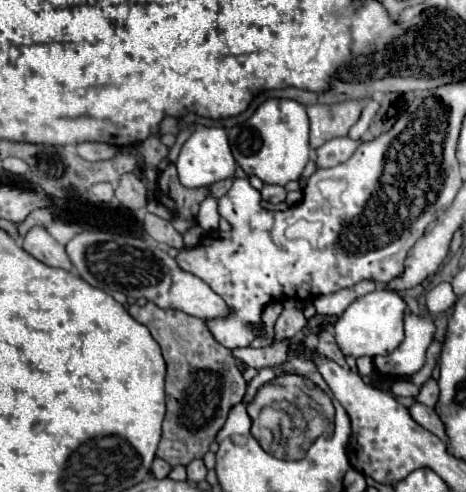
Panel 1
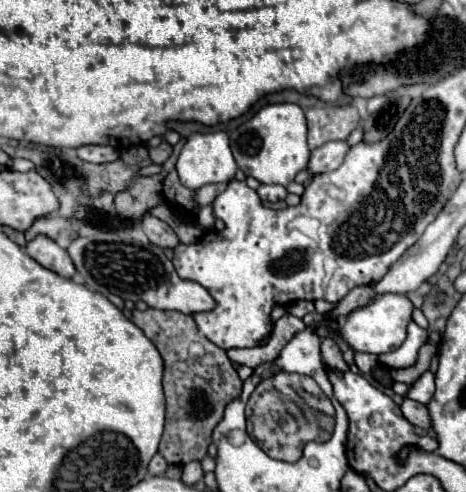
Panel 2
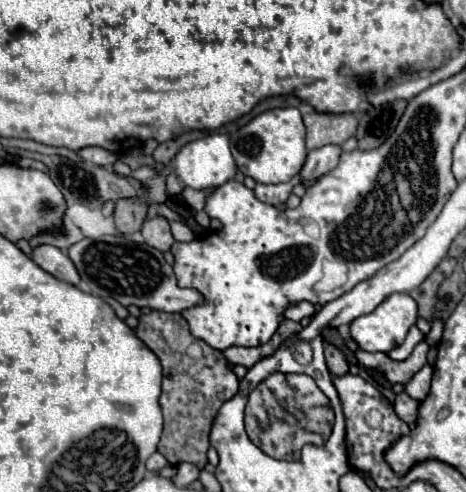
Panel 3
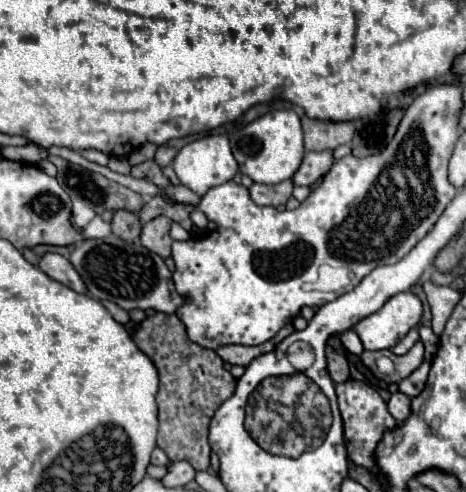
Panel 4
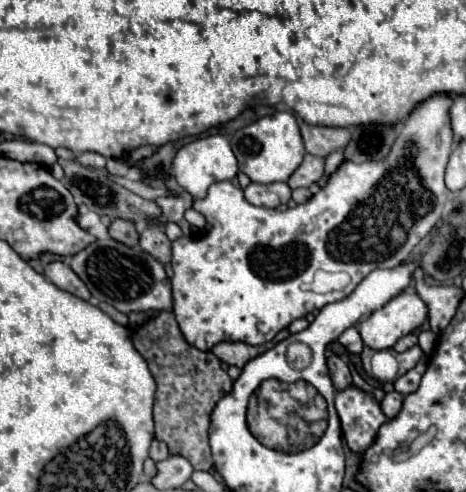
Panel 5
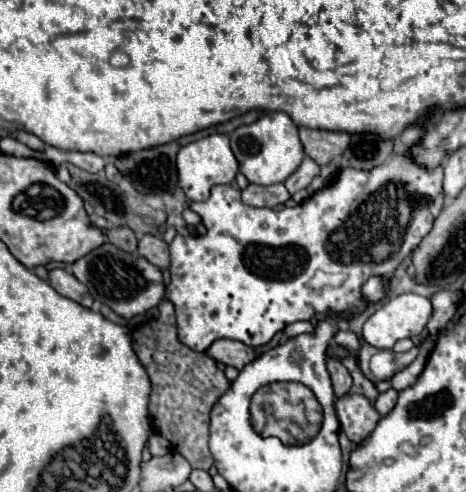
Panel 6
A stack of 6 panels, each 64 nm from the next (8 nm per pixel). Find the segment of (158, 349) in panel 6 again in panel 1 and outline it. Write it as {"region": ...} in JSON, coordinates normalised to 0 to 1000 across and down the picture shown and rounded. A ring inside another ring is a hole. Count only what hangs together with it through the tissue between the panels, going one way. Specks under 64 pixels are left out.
{"region":[[[330,618],[275,626],[279,642],[309,659],[326,687],[343,699],[356,732],[356,850],[348,870],[348,894],[335,927],[352,931],[365,947],[403,947],[421,931],[438,931],[464,878],[481,866],[494,825],[519,817],[528,776],[511,752],[494,711],[468,699],[446,675],[438,650],[403,642],[386,630],[348,630]],[[429,760],[446,760],[464,772],[464,785],[442,785]]]}

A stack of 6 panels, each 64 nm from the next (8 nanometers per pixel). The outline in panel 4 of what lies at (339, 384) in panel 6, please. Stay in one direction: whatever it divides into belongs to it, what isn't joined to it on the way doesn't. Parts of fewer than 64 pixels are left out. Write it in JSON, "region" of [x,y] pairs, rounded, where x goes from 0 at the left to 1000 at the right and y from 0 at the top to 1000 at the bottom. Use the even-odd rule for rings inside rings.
{"region":[[[708,711],[704,724],[700,724],[700,732],[704,732],[704,756],[708,756],[708,768],[712,768],[721,780],[751,772],[751,760],[747,760],[747,736],[742,736],[742,728],[738,728],[734,720]]]}

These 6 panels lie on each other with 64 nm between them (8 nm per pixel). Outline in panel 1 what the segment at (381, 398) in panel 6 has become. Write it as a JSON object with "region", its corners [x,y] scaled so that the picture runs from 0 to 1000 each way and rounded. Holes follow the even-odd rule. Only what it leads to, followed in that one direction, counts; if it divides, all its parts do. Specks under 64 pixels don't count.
{"region":[[[888,817],[884,825],[876,825],[876,837],[880,837],[884,854],[893,854],[906,870],[918,870],[918,878],[944,886],[944,894],[957,894],[953,866],[948,866],[948,858],[940,854],[936,837],[923,825],[910,825],[901,817]]]}

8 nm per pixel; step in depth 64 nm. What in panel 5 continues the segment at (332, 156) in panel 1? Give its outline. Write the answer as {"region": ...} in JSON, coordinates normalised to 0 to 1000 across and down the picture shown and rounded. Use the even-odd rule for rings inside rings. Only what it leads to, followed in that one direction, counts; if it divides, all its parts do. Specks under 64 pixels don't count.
{"region":[[[657,313],[652,329],[639,337],[639,346],[618,362],[618,378],[622,386],[644,382],[644,378],[665,378],[670,370],[682,370],[695,354],[695,321]]]}

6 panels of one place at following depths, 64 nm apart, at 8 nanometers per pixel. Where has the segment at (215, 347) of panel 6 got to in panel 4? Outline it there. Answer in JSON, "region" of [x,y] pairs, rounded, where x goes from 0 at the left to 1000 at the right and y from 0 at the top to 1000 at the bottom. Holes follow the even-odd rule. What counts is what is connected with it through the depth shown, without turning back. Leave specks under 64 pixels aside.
{"region":[[[614,663],[592,687],[558,699],[558,703],[519,703],[519,699],[494,699],[494,703],[472,703],[464,711],[464,720],[489,736],[489,740],[511,740],[511,744],[532,744],[549,724],[567,720],[567,715],[579,715],[592,707],[592,695],[609,691],[618,679],[627,675],[627,663]]]}

